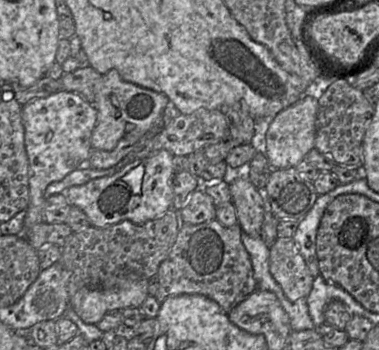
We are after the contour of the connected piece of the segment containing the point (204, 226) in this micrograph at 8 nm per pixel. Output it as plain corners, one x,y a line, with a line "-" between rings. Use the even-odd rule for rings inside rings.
217,219
197,225
184,224
156,278
159,303
167,297
183,294
204,295
219,304
227,314
257,289
250,256
241,241
239,223
225,227

